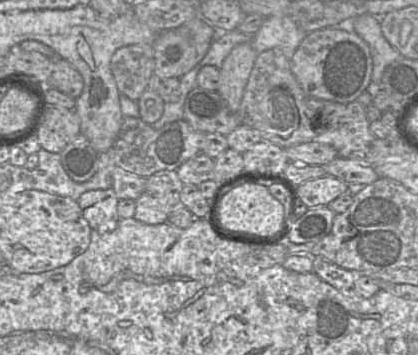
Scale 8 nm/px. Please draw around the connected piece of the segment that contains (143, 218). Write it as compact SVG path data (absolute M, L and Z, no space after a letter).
M161 170L147 177L141 195L135 200L134 218L149 225L167 222L170 213L179 206L184 184L176 170Z

